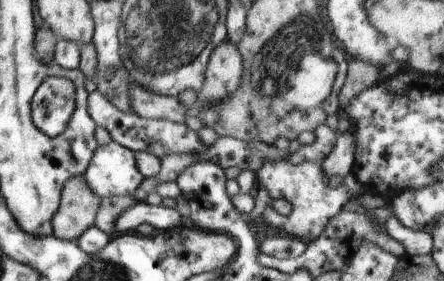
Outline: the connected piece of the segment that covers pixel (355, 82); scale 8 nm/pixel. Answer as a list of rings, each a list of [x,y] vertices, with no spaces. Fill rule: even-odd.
[[[348,60],[348,70],[346,70],[346,80],[338,92],[338,106],[346,108],[350,100],[354,100],[360,92],[374,88],[378,84],[380,70],[374,66],[368,66],[358,60]]]

